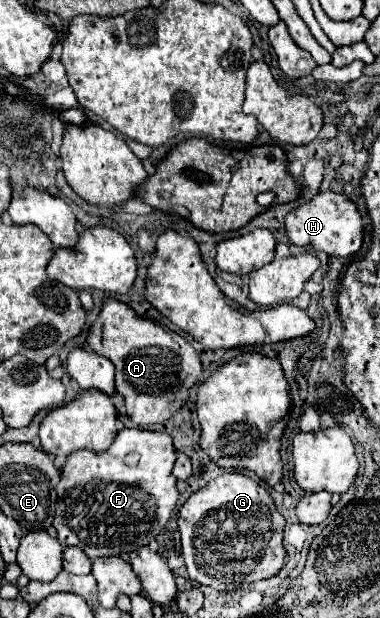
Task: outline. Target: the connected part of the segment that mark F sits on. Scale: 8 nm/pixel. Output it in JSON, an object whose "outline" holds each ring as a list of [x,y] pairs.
{"outline":[[[123,429],[115,437],[109,451],[101,455],[89,453],[87,449],[73,453],[61,471],[61,481],[57,483],[59,499],[53,525],[57,529],[59,543],[63,547],[75,545],[83,549],[89,559],[113,557],[113,555],[129,559],[129,553],[133,549],[149,545],[149,541],[155,539],[167,525],[175,509],[175,503],[179,499],[177,479],[173,475],[175,459],[177,451],[167,433],[139,431],[139,429]]]}

